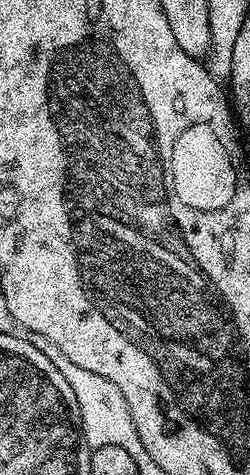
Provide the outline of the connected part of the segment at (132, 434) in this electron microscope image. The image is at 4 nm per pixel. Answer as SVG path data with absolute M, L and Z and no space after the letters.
M40 335L37 337L37 345L41 345L40 356L67 379L73 392L72 400L75 402L76 416L80 418L79 429L82 434L98 433L117 437L117 441L121 441L121 446L125 445L123 451L127 451L127 455L137 453L137 449L144 449L139 439L139 431L135 431L135 423L129 425L131 411L127 407L127 399L121 394L119 387L111 383L111 379L100 375L86 375L78 365L71 363L71 359L67 359L67 355L63 355L63 351L59 351L59 347L55 347L55 343L51 343L51 339L41 341Z

